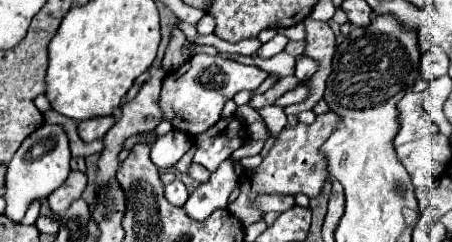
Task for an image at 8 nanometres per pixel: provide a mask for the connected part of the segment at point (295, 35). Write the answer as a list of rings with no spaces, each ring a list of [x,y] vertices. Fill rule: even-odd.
[[[299,23],[299,25],[295,25],[295,27],[279,29],[279,33],[285,35],[287,39],[291,39],[291,41],[301,41],[301,39],[305,37],[305,27],[303,27],[303,23]]]

